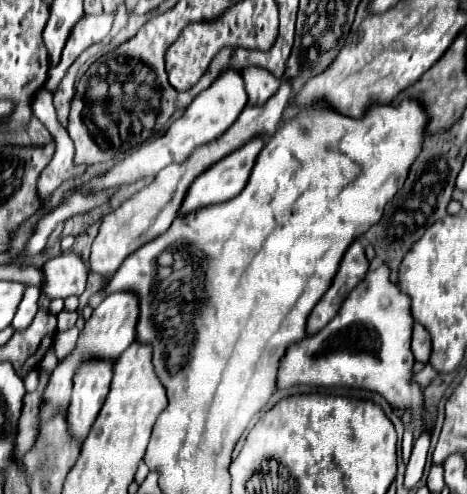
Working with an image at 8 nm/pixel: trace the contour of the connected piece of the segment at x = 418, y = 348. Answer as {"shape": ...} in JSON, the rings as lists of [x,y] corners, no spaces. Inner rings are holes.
{"shape":[[[415,323],[415,329],[413,329],[413,355],[415,355],[415,361],[419,363],[427,363],[431,355],[431,337],[427,329],[419,323]]]}

